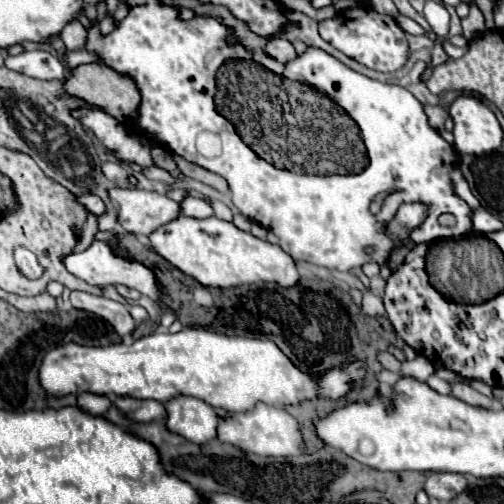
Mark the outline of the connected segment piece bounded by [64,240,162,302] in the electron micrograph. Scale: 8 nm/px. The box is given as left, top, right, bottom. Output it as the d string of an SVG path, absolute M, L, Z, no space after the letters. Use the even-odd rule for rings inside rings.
M96 240L86 252L66 256L66 258L64 258L64 264L66 264L66 268L68 268L74 276L86 280L86 282L92 284L92 286L104 288L104 286L108 286L108 284L114 284L114 286L116 286L116 284L124 284L124 286L128 286L128 288L134 288L134 290L142 292L144 296L150 296L150 298L156 300L156 302L162 302L162 288L158 288L158 282L154 280L154 270L148 268L148 266L144 266L144 264L138 262L138 260L130 260L130 258L126 258L126 256L116 254L114 248L112 248L108 242L104 242L104 240Z

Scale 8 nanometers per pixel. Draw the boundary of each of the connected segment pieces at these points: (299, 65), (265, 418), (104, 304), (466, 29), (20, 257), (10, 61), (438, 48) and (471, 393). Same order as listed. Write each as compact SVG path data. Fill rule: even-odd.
M158 2L134 6L122 24L106 38L100 36L96 26L90 28L86 50L102 56L106 66L136 80L142 94L140 116L130 122L128 128L132 130L134 126L134 130L152 132L170 152L220 174L228 182L232 202L240 214L272 230L280 240L280 248L294 260L304 260L330 270L350 270L354 266L364 266L366 262L386 264L390 252L398 246L388 234L386 224L396 216L404 202L422 202L428 208L426 220L410 232L414 244L436 238L458 238L472 230L472 208L454 192L450 180L450 172L458 164L458 158L454 156L452 146L428 124L428 116L414 94L398 84L370 80L346 68L340 60L320 48L308 48L288 64L280 64L264 52L252 54L252 58L258 60L266 72L278 72L278 76L286 76L286 80L300 80L342 106L362 130L370 166L352 176L310 176L280 170L262 160L236 134L234 124L218 114L214 104L214 72L218 72L218 64L230 60L230 56L246 58L246 50L228 44L228 36L230 28L222 26L216 18L196 16L192 20L180 20L178 8ZM200 140L216 142L216 156L200 154ZM394 186L398 192L388 196L382 210L374 216L370 212L372 198ZM444 212L456 216L454 226L440 226L438 216ZM366 246L374 246L374 252L364 252Z
M256 404L250 412L228 414L218 422L218 440L234 444L244 452L252 452L258 456L296 456L302 452L302 432L298 428L298 420L288 414L284 408Z
M74 290L70 296L70 302L74 308L84 310L84 312L92 312L100 318L104 318L106 322L112 324L112 328L122 336L122 338L130 338L132 330L136 328L136 322L132 320L128 308L120 302L108 300L104 296L92 296L86 292L78 292Z
M471 5L469 15L462 20L463 36L473 40L485 31L485 20L482 12L476 5Z
M16 248L16 250L14 250L14 258L16 258L16 264L18 264L20 272L22 272L24 276L28 276L28 278L38 278L40 272L44 270L44 268L38 264L36 256L34 256L30 250L26 250L26 248Z
M32 50L32 52L22 52L18 56L8 56L6 66L38 80L66 78L66 70L62 68L62 62L46 50Z
M430 33L429 37L432 37L434 40L434 48L432 48L432 60L434 60L434 66L448 62L448 60L450 60L450 56L444 52L440 38L436 38L436 35L434 33Z
M452 384L452 396L456 396L458 400L470 404L470 406L478 406L478 408L492 408L492 398L476 392L474 388L466 386L466 384Z

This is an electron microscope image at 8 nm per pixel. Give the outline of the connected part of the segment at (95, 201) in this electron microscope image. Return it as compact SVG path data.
M90 194L90 196L78 196L78 202L80 202L82 206L86 206L90 212L94 212L96 216L106 214L104 202L102 202L98 196L94 196L94 194Z

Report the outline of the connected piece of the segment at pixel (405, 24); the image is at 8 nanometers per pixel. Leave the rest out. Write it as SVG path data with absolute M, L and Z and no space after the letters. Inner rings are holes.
M401 14L396 17L396 21L398 22L398 25L402 28L402 30L404 30L404 32L406 32L407 34L421 35L425 32L425 30L415 21Z

